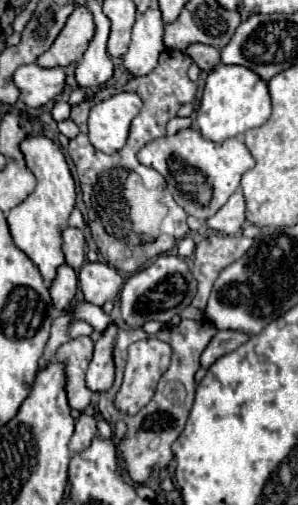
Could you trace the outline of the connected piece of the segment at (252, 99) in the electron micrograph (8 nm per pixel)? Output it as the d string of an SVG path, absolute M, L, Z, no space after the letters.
M218 65L206 79L200 105L194 113L194 125L204 139L226 141L238 137L248 129L260 127L270 117L270 93L266 81L262 81L252 69L242 65Z

